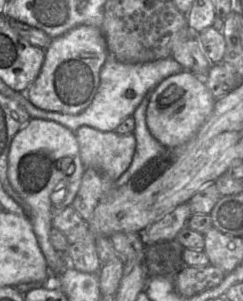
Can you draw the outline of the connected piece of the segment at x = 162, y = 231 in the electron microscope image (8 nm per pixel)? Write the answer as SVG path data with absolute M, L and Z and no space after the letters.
M188 203L177 206L173 211L140 232L141 241L148 246L176 239L178 232L186 226L191 215Z

